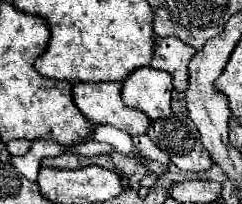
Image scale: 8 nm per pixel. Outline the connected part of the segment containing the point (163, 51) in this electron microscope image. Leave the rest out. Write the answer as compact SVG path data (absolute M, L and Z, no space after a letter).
M155 39L155 57L151 61L151 67L169 71L173 75L175 91L185 91L189 83L189 63L195 53L197 51L193 47L187 47L181 39Z

